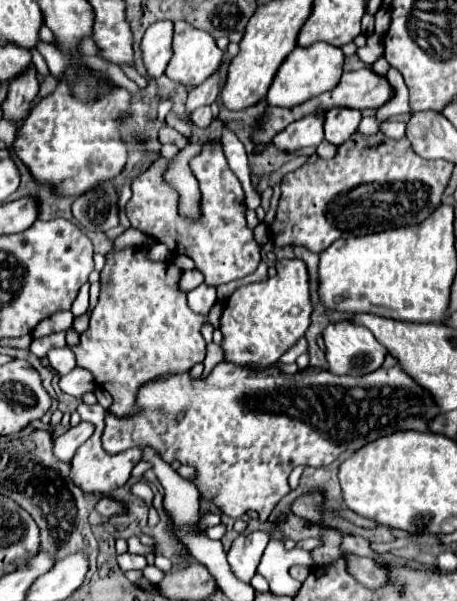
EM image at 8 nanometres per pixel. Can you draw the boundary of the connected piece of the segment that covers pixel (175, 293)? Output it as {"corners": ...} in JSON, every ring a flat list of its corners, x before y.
{"corners":[[127,246,121,250,109,250,105,254,105,266,101,270,101,292,99,302,91,314,89,328,81,334,79,346,71,350,77,356,77,364,89,370,99,388,107,390,113,398,111,414,121,416,135,416,139,410,137,406,137,392,143,384,161,378,165,374,181,374,189,372,195,364,205,360,205,340,201,336,201,328,209,324,207,314,195,314,187,306,187,296,179,286,181,270,171,266,169,262,153,262,147,256,147,250,135,250,135,246]]}

